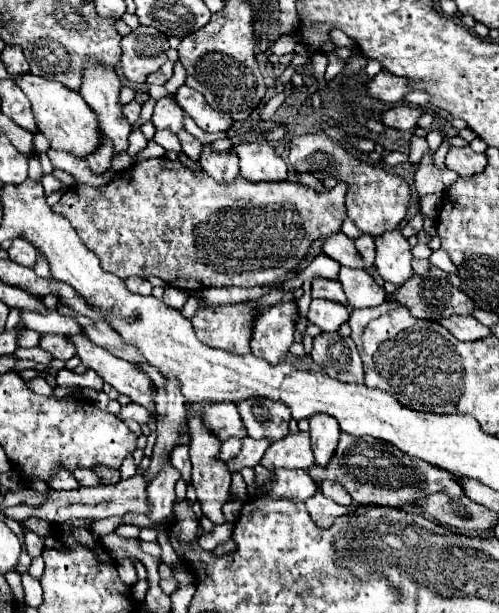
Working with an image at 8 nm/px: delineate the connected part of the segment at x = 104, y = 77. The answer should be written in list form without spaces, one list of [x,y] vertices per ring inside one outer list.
[[[86,62],[80,94],[90,104],[90,110],[98,116],[98,124],[106,136],[114,142],[114,152],[128,148],[128,134],[132,126],[122,116],[120,104],[120,80],[112,68],[104,68],[94,62]]]

